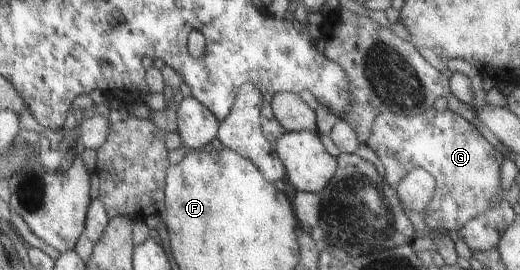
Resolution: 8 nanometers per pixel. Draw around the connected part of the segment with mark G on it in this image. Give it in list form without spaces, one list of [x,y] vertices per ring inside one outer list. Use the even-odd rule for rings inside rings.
[[[431,106],[411,116],[381,112],[373,120],[371,135],[365,144],[379,157],[385,167],[384,179],[393,189],[397,189],[409,171],[417,168],[426,169],[435,178],[433,199],[427,211],[421,213],[432,230],[456,233],[469,219],[487,211],[499,199],[499,169],[504,156],[469,120],[449,108],[439,112]]]

